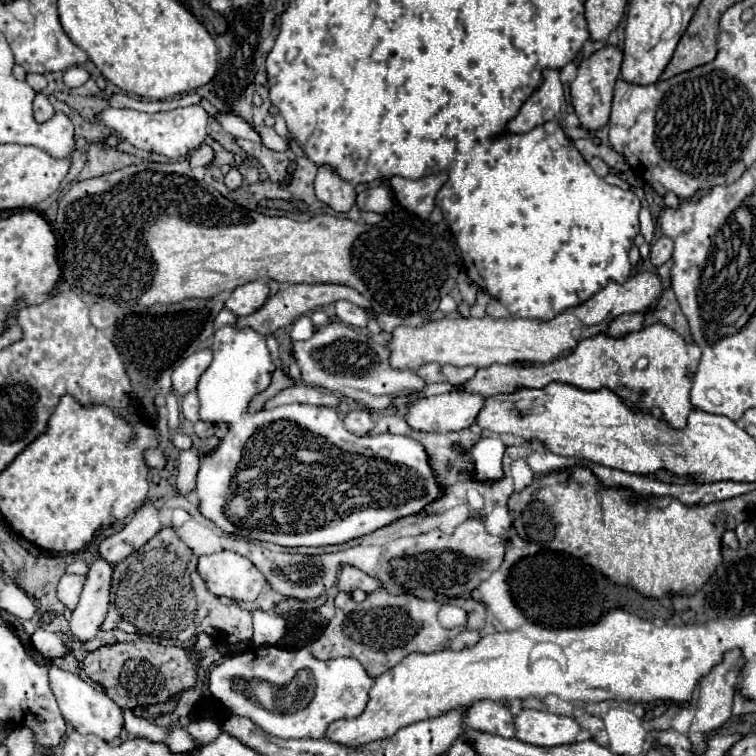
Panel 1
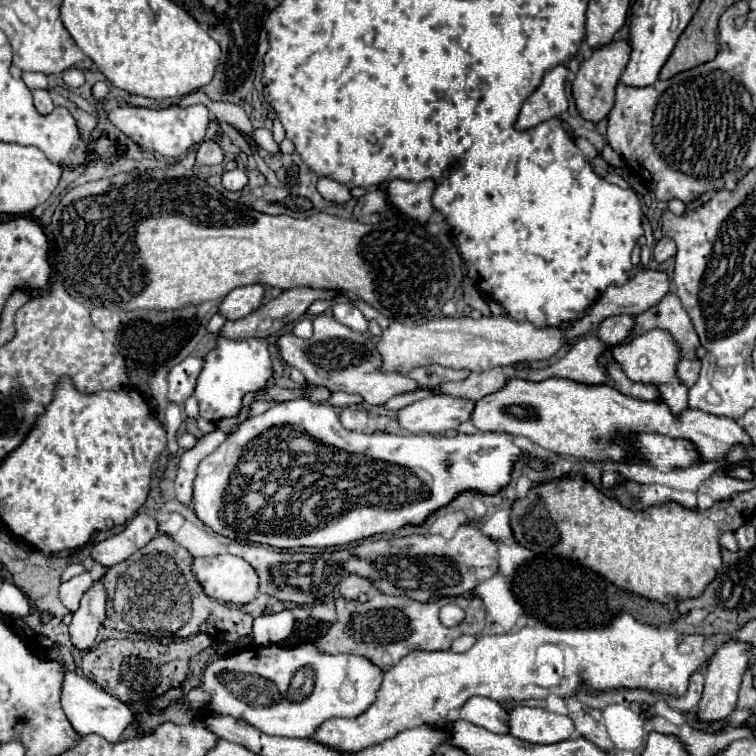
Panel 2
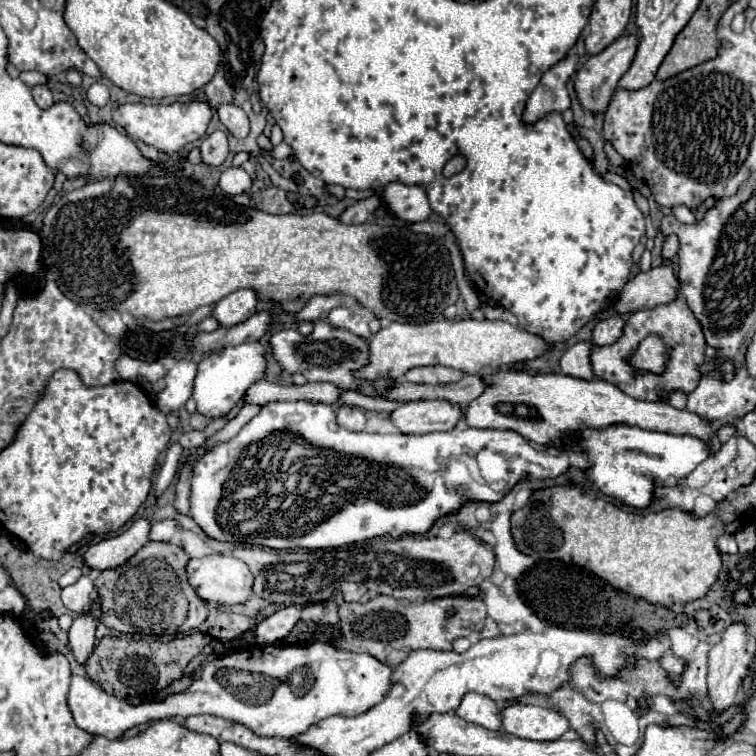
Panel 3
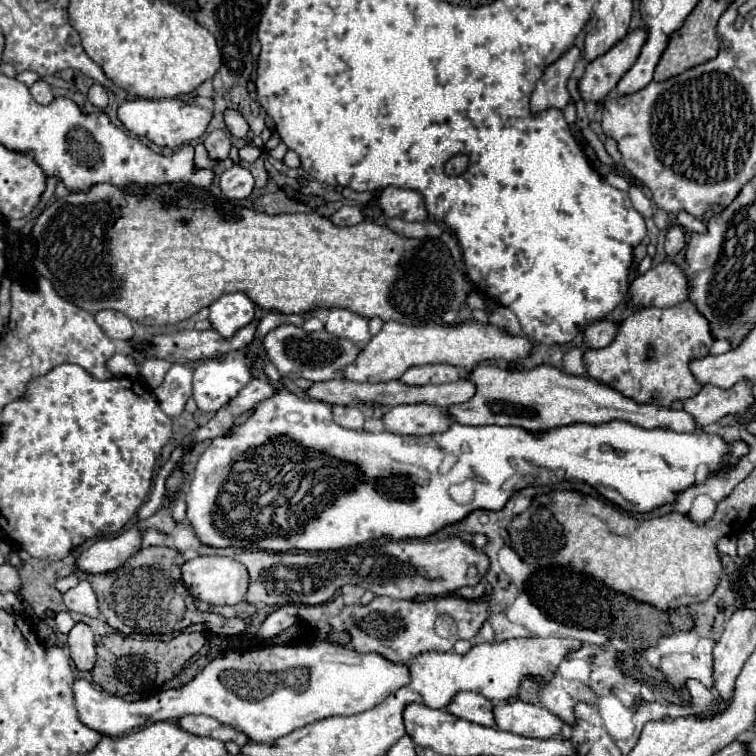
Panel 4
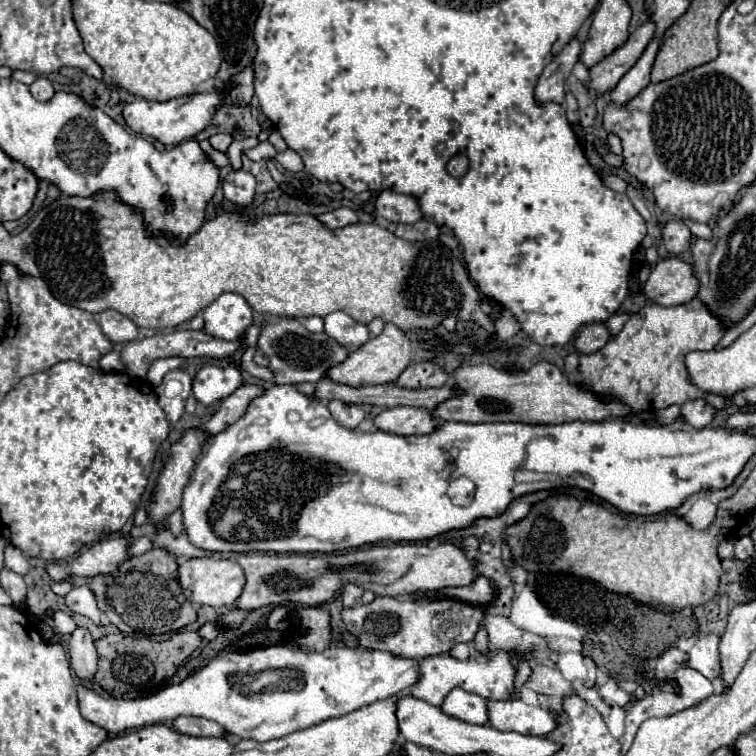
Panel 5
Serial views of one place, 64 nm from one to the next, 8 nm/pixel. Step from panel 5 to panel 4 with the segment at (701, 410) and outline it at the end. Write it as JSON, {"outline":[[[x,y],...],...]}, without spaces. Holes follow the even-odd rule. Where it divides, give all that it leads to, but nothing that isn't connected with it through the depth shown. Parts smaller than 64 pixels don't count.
{"outline":[[[736,384],[736,388],[702,388],[698,396],[684,400],[684,410],[694,418],[696,426],[704,428],[726,414],[746,414],[754,404],[752,384]]]}

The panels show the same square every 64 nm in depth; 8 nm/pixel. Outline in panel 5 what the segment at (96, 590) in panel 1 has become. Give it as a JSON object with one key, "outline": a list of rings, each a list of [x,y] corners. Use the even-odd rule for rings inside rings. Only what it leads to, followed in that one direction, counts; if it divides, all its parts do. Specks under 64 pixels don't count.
{"outline":[[[76,628],[68,642],[70,652],[70,668],[80,680],[92,680],[96,674],[98,654],[94,648],[94,640],[86,628]]]}

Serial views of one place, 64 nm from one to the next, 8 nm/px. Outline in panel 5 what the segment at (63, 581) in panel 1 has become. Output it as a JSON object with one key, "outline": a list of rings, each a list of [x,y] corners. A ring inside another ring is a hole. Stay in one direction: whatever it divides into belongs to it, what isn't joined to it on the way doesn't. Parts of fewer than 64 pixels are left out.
{"outline":[[[88,586],[72,588],[72,592],[66,596],[66,604],[72,612],[78,612],[86,618],[90,618],[96,626],[102,626],[102,612],[96,606],[96,600]]]}

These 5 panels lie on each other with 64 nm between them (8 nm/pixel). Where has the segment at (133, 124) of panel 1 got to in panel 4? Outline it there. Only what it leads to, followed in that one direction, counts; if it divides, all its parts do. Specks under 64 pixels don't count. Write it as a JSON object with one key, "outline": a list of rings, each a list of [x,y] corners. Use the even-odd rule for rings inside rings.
{"outline":[[[194,96],[192,102],[186,102],[182,98],[170,98],[170,100],[136,98],[136,100],[126,100],[118,108],[118,118],[138,138],[146,138],[162,148],[174,150],[204,134],[208,122],[212,118],[212,108],[214,108],[212,98],[202,98],[202,96]]]}

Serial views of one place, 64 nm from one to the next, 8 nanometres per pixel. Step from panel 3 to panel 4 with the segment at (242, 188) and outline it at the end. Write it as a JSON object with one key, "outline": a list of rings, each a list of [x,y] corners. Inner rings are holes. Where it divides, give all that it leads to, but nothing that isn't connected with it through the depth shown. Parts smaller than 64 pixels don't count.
{"outline":[[[232,166],[220,176],[220,190],[230,200],[244,200],[252,194],[254,178],[252,174],[242,166]]]}

